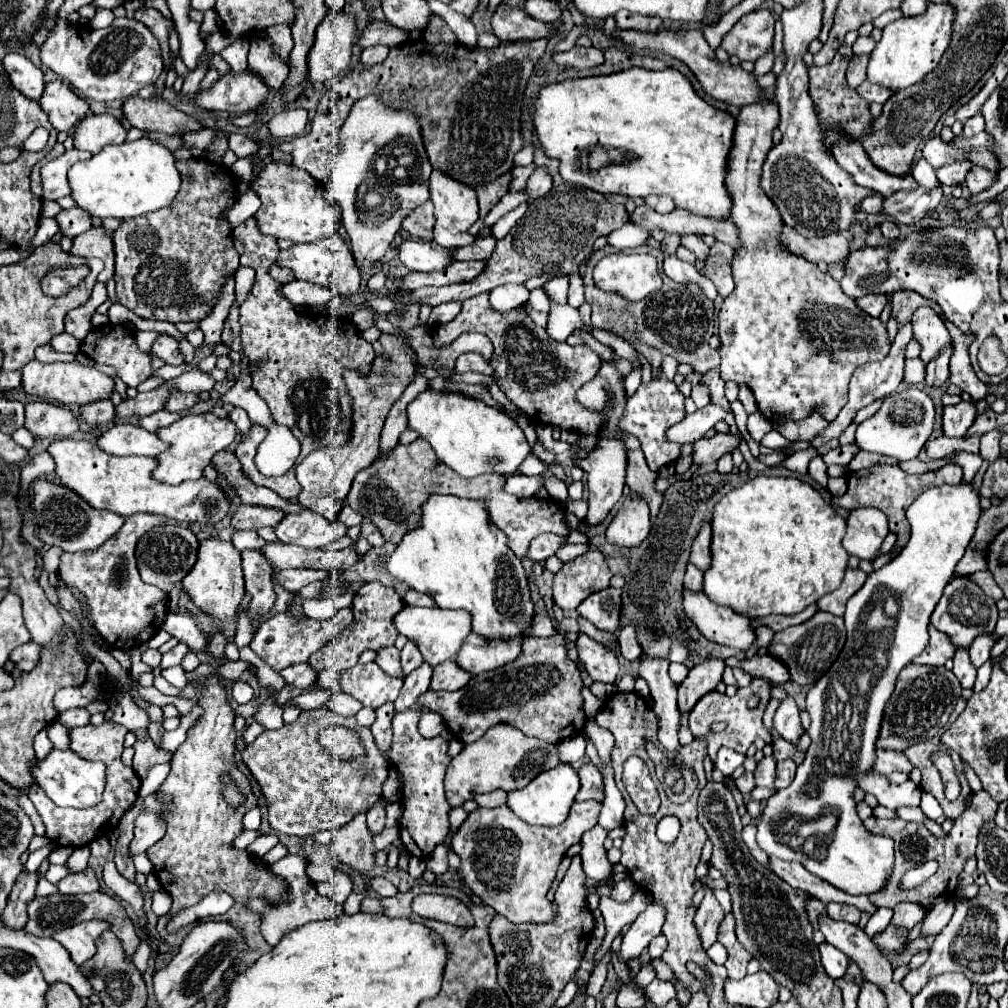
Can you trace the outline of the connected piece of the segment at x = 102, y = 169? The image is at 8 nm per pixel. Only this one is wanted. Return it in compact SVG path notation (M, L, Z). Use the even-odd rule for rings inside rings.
M139 138L131 144L125 142L121 146L105 146L93 158L77 162L67 178L75 206L85 210L91 218L101 220L127 220L165 208L173 202L181 184L173 152L149 138Z

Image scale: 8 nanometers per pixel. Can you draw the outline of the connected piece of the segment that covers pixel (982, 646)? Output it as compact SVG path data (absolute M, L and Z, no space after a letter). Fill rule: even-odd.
M987 634L987 638L975 638L975 642L969 648L969 658L975 668L983 666L989 660L989 650L993 644L995 644L995 640L991 634Z

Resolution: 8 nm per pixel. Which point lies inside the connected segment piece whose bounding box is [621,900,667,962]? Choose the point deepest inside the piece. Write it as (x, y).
(648, 925)

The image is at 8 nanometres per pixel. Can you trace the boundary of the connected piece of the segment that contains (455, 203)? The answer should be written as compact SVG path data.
M433 170L431 174L431 202L435 206L435 228L433 228L433 238L439 246L443 248L459 248L459 246L469 246L475 238L469 234L469 228L475 224L479 218L479 204L477 204L477 194L473 188L455 182L439 170Z

